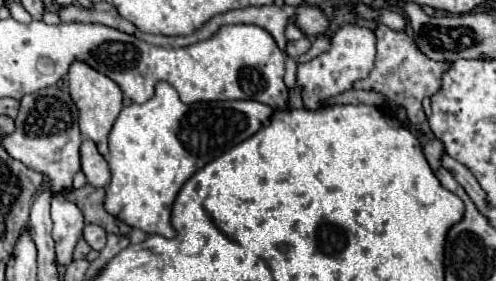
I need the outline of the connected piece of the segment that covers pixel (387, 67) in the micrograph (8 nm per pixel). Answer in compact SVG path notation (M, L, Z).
M384 25L376 27L376 59L370 75L366 79L360 79L354 83L354 89L376 89L382 95L388 97L388 103L384 107L387 114L392 112L398 105L404 105L408 109L408 115L412 123L418 127L426 121L424 109L422 109L422 99L432 97L440 91L442 85L442 75L452 67L450 61L434 61L426 57L414 39L410 39L406 33L396 33Z

